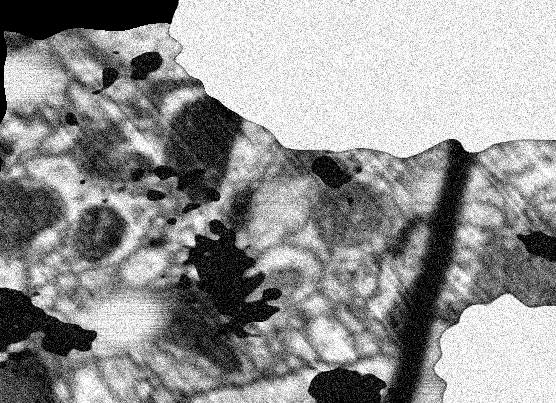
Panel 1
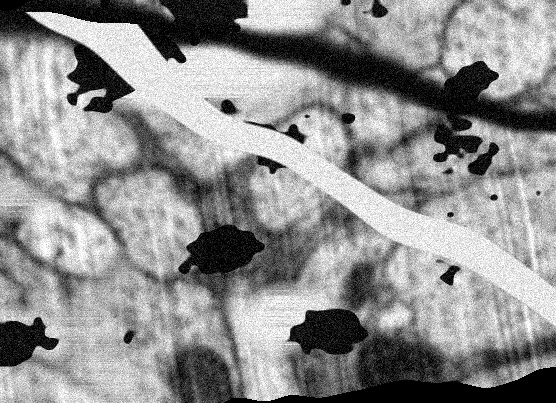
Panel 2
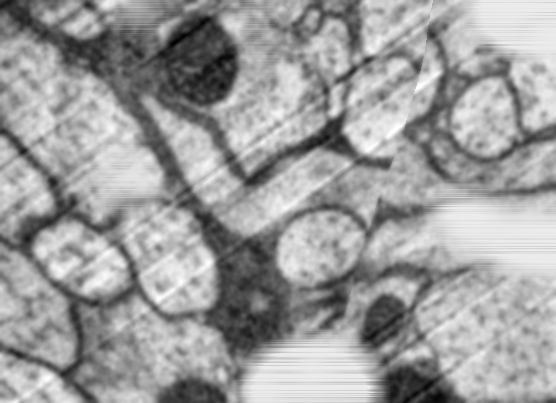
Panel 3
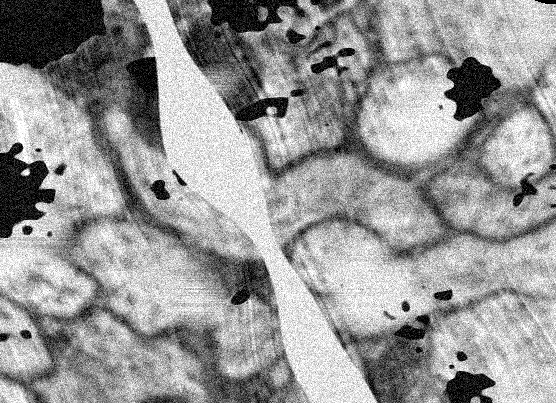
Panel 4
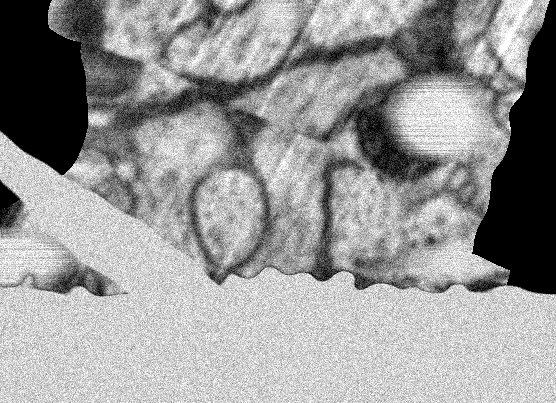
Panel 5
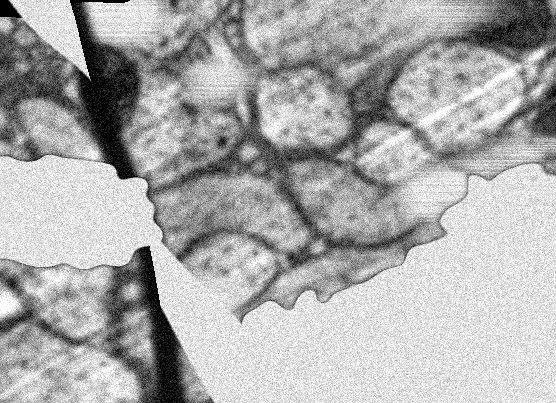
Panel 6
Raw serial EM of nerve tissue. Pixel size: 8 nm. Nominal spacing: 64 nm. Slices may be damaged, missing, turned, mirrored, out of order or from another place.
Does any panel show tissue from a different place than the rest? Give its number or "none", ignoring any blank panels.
1

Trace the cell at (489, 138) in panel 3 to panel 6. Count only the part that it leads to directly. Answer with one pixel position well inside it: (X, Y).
(391, 152)

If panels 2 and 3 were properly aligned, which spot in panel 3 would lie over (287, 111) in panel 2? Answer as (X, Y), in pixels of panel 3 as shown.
(309, 204)

